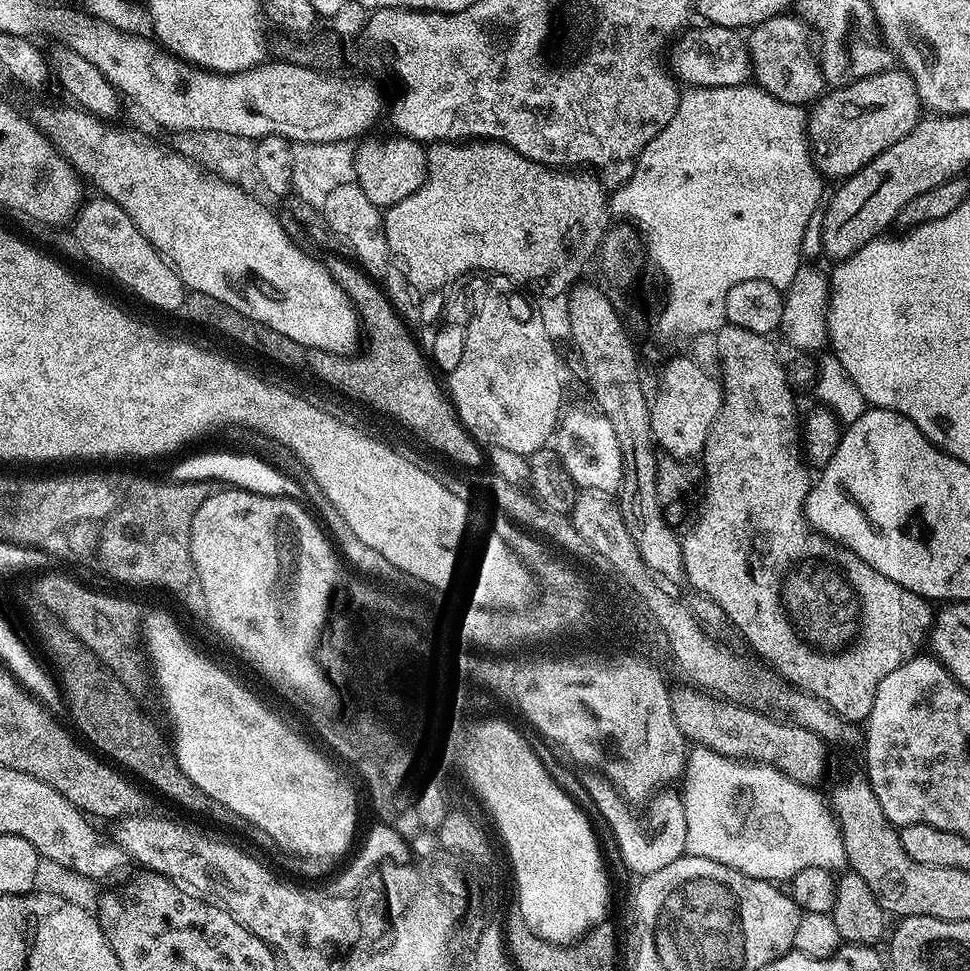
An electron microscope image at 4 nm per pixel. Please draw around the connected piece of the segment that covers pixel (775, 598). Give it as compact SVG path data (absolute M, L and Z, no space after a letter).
M725 322L715 332L715 340L724 404L710 426L702 453L704 501L696 525L682 540L685 571L700 593L717 604L730 624L732 620L748 638L749 646L762 659L772 660L773 670L784 679L781 681L826 702L844 720L867 721L878 682L917 655L920 643L932 632L933 605L886 574L878 574L858 554L829 540L808 520L805 504L810 468L802 451L802 420L796 417L797 393L771 339Z

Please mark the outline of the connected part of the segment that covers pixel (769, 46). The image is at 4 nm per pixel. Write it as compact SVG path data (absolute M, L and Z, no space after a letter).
M795 14L775 16L751 29L746 43L752 55L755 83L774 98L801 106L811 105L825 95L824 72L820 69L822 60L817 49L816 52L812 49L811 35L809 26Z

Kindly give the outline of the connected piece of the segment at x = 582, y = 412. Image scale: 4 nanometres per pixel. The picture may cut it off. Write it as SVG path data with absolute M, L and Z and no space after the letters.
M576 408L573 412L565 411L561 415L559 425L554 433L554 447L560 455L564 469L570 474L577 489L616 494L620 488L620 483L626 480L626 461L618 446L618 438L614 438L614 426L610 426L610 422L600 411L589 408Z

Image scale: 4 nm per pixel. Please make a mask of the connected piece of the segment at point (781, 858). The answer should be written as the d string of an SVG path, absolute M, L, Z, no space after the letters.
M699 746L691 749L684 783L685 782L684 804L682 800L682 811L686 814L687 855L697 856L698 858L710 858L714 862L722 862L726 866L737 868L739 872L746 874L750 878L771 880L773 882L791 881L792 876L794 874L798 874L798 870L806 870L806 866L822 866L823 868L840 870L847 865L848 859L846 858L846 850L842 846L842 834L840 833L840 827L836 824L834 813L830 807L829 801L825 799L825 797L823 800L823 798L816 793L817 789L815 787L807 784L800 784L798 781L790 779L790 777L788 777L784 772L780 772L776 768L771 768L768 764L733 760L730 756L723 756L714 750L701 748Z

